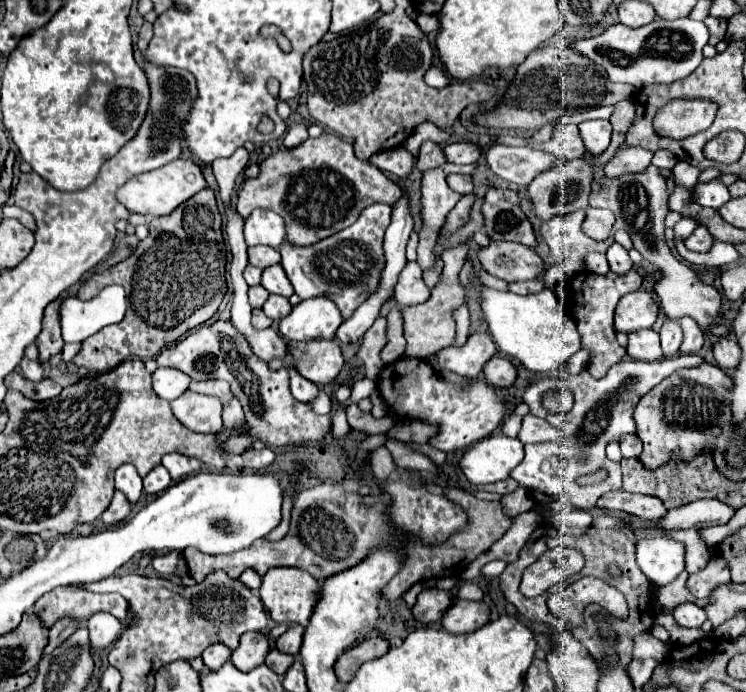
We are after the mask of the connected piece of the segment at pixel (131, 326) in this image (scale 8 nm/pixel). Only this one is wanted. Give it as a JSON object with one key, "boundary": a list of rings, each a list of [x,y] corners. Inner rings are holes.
{"boundary":[[[210,188],[200,190],[188,202],[180,204],[172,214],[152,218],[148,230],[150,234],[144,240],[140,240],[138,248],[126,260],[110,266],[102,274],[90,276],[78,288],[76,296],[80,296],[80,300],[90,300],[106,284],[122,284],[128,294],[128,310],[118,326],[102,328],[100,332],[82,342],[80,352],[72,360],[76,366],[86,366],[90,372],[108,372],[126,358],[154,358],[160,352],[160,348],[174,344],[182,334],[196,326],[202,326],[216,314],[226,294],[226,252],[222,236],[222,216],[218,212],[214,192]]]}

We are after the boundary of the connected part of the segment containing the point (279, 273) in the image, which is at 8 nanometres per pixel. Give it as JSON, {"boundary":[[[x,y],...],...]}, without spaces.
{"boundary":[[[280,264],[268,266],[262,274],[262,286],[270,292],[270,294],[280,294],[284,298],[290,298],[294,294],[290,280],[284,274],[284,268]]]}

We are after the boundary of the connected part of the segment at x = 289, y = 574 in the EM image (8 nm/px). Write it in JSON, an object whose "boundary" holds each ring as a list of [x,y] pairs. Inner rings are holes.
{"boundary":[[[272,568],[268,570],[268,574],[262,578],[262,586],[260,586],[260,598],[264,602],[264,608],[268,610],[270,618],[274,622],[288,622],[288,624],[302,624],[306,626],[314,606],[318,604],[320,598],[320,582],[314,580],[312,574],[308,574],[306,570],[300,568]]]}

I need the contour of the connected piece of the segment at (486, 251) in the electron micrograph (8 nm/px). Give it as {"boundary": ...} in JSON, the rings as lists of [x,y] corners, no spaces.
{"boundary":[[[490,242],[486,248],[480,248],[478,260],[488,274],[508,284],[516,280],[534,280],[544,272],[542,258],[532,248],[516,242]]]}

